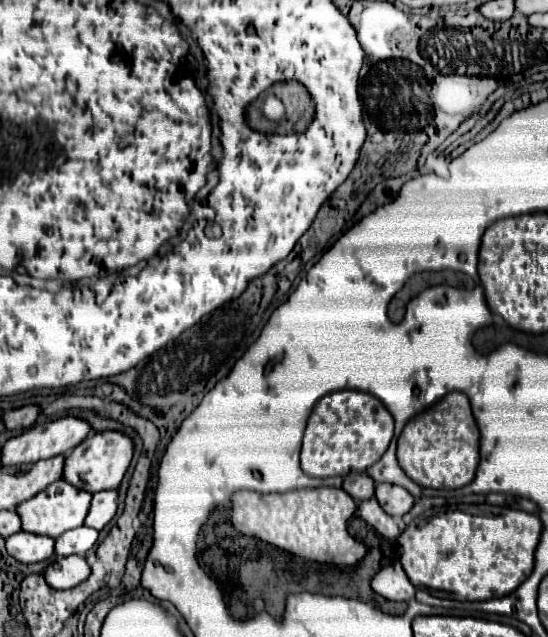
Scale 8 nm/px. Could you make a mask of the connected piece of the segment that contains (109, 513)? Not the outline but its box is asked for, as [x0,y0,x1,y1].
[85,489,119,531]

